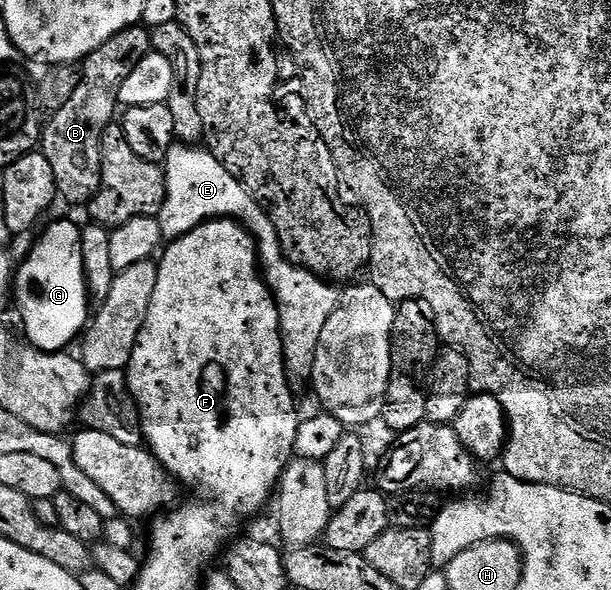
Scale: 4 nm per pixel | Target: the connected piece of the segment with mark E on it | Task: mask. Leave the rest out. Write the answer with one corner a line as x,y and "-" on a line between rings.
182,143
172,145
165,158
165,172
167,175
167,194
158,218
163,236
168,242
177,240
181,235
193,231
199,225
205,224
206,221
220,219
238,221
254,237
255,247
259,250
259,263
262,272
265,274
267,286
270,287
276,303
279,304
279,330
283,336
283,365
287,369
287,379
292,386
306,386
313,375
313,359
317,359
317,339
321,339
321,330
325,327
325,323
329,323
329,315
333,315
333,311
339,306
340,290
332,287
317,274
310,273
302,265
295,265
283,254
283,248
279,242
279,232
271,221
270,212
260,202
256,201
246,185
234,173
230,173
222,160
214,157
206,148

